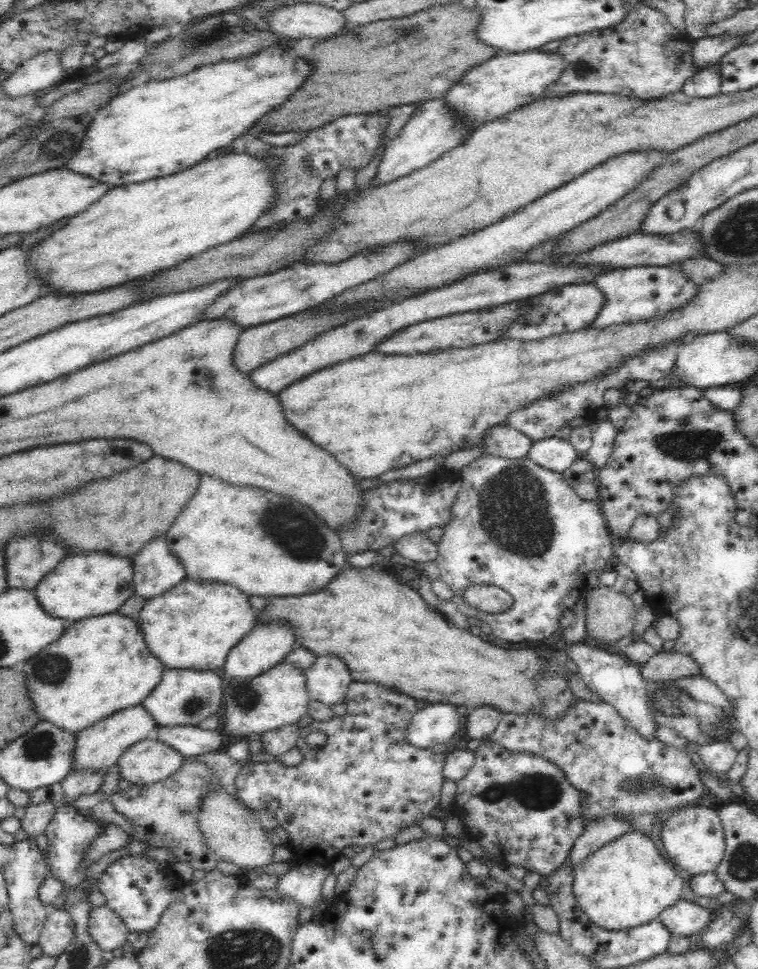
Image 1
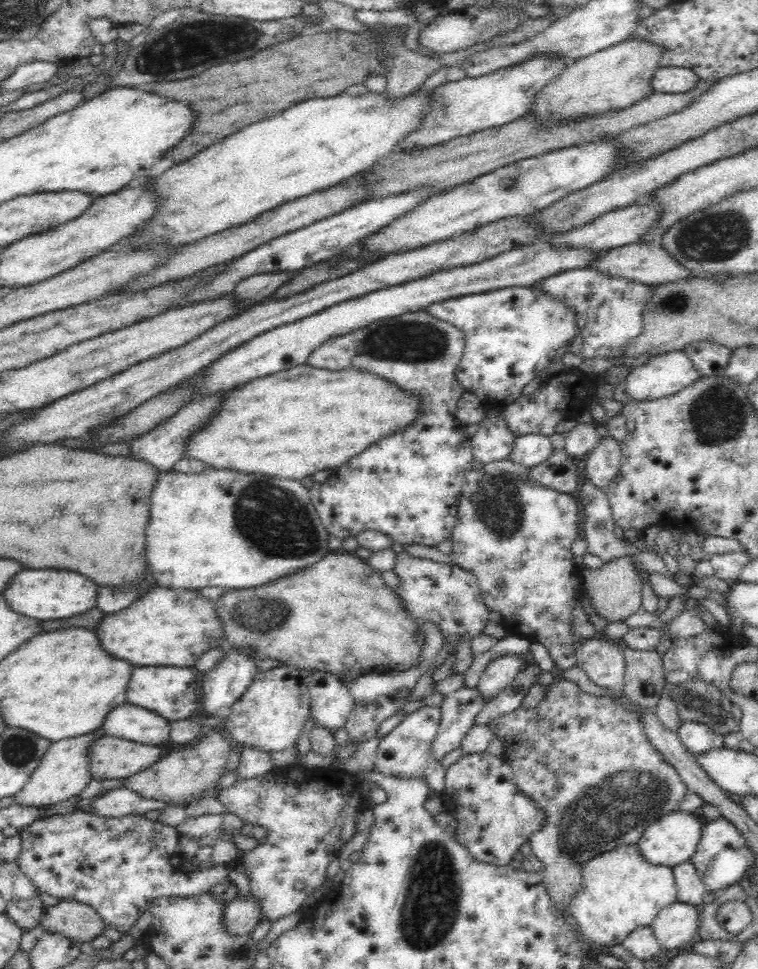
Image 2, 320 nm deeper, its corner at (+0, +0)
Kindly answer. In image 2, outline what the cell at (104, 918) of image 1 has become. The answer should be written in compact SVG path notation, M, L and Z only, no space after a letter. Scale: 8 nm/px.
M58 899L52 906L43 905L38 924L44 933L62 934L82 943L102 936L102 930L106 927L94 908L64 899Z

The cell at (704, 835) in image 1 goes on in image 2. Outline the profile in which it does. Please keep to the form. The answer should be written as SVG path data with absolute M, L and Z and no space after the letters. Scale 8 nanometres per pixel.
M674 811L655 819L650 826L646 826L641 840L634 846L640 850L642 857L648 863L674 867L676 864L686 862L694 854L701 838L702 826L700 814Z

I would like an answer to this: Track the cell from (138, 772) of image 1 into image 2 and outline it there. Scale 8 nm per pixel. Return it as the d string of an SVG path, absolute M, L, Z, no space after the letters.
M106 735L89 745L89 768L96 781L126 779L152 767L162 756L158 746Z

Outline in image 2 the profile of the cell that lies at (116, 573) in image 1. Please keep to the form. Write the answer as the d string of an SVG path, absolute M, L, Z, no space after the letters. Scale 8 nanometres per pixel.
M22 568L16 572L11 580L8 580L6 588L1 595L12 611L40 621L60 620L70 618L75 614L82 614L90 608L94 608L96 602L96 584L88 578L58 569L32 569Z

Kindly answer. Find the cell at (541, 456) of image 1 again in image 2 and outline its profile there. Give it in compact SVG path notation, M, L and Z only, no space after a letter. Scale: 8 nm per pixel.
M545 434L516 435L508 459L516 464L532 468L544 462L553 451L551 440Z

